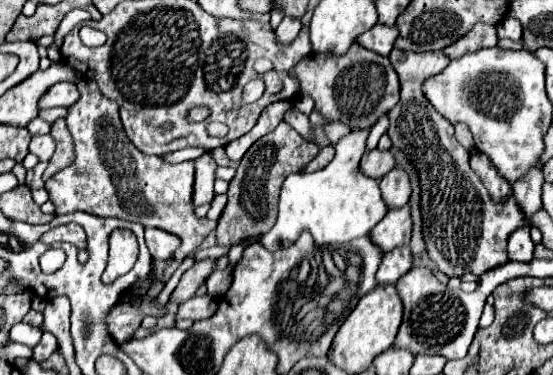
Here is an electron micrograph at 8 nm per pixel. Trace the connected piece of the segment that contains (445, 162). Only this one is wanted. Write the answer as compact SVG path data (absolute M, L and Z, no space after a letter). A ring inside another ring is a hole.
M393 48L389 60L401 80L401 100L389 112L389 138L393 146L401 148L417 166L421 176L421 212L423 212L423 238L427 252L437 268L449 276L459 278L467 272L481 276L507 262L507 238L521 224L525 214L517 208L517 200L509 198L497 204L483 182L469 166L469 152L473 138L465 124L453 126L439 116L421 92L421 82L427 76L441 72L449 58L443 52L401 52ZM457 140L459 142L457 142Z

